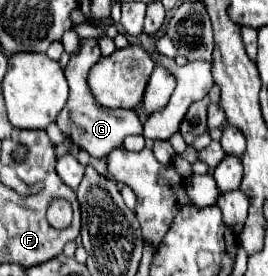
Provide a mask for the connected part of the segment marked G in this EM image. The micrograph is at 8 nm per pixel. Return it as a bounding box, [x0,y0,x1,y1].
[56,39,142,157]

